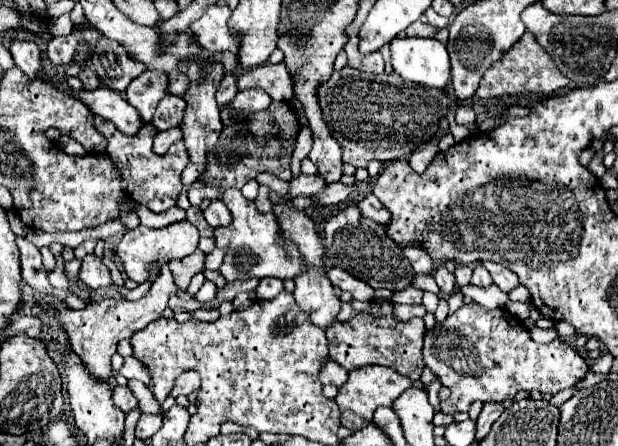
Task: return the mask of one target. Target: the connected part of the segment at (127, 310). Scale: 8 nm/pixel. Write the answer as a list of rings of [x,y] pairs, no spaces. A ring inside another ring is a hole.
[[[165,267],[163,273],[155,279],[151,291],[137,301],[115,301],[115,299],[105,299],[101,303],[93,301],[85,309],[59,309],[55,317],[59,319],[59,325],[67,333],[73,353],[77,353],[83,359],[87,371],[91,371],[91,375],[95,375],[97,379],[107,381],[111,373],[111,357],[117,351],[117,343],[121,339],[129,339],[135,331],[159,319],[161,311],[167,307],[167,299],[173,293],[177,293],[177,287]]]

